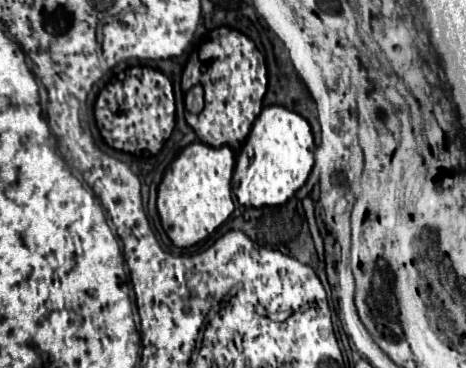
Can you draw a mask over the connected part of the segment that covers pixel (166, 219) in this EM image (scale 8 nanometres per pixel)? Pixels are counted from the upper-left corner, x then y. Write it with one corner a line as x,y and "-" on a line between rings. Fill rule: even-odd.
194,141
184,147
158,187
158,213
162,227
176,247
192,247
220,227
234,211
232,203
232,173
234,151
230,147
210,147

